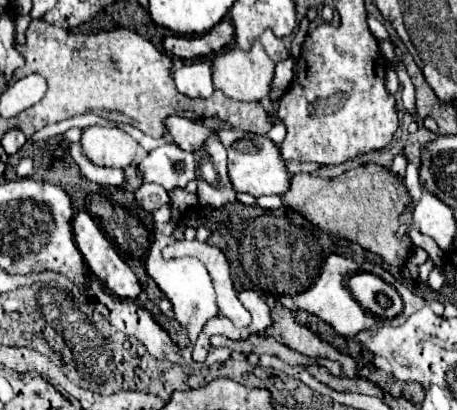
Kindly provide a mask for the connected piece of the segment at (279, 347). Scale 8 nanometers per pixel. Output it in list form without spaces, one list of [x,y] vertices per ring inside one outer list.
[[[252,334],[250,338],[246,340],[230,340],[226,336],[212,336],[210,338],[210,344],[212,346],[226,346],[226,348],[232,348],[236,352],[256,352],[256,354],[270,354],[270,356],[278,356],[282,358],[284,362],[288,364],[302,364],[302,366],[308,366],[308,364],[320,364],[320,366],[326,366],[334,376],[340,376],[342,374],[342,366],[338,362],[332,362],[328,358],[310,358],[310,356],[304,356],[300,352],[294,352],[290,350],[288,346],[276,342],[274,338],[270,336],[258,336],[258,334]]]

